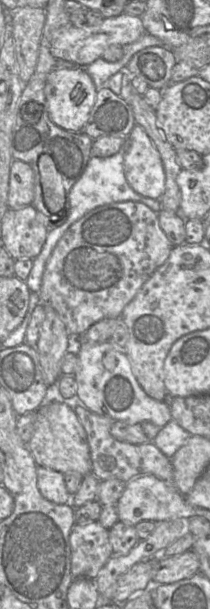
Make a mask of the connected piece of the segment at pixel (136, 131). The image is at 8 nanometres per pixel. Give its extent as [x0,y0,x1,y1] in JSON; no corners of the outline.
[124,125,165,199]

